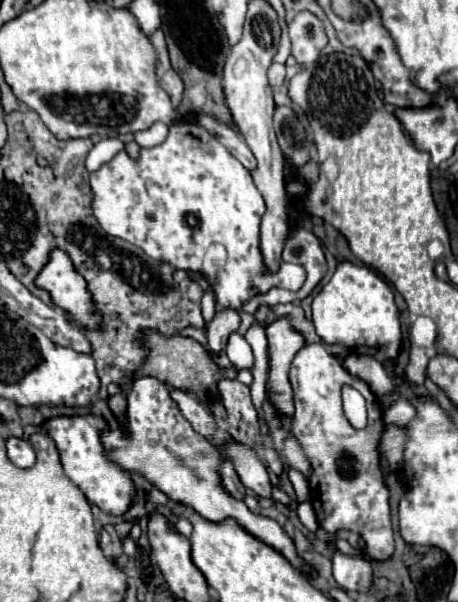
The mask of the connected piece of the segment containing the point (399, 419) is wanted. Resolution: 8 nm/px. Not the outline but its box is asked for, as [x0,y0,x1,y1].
[384,400,414,428]

